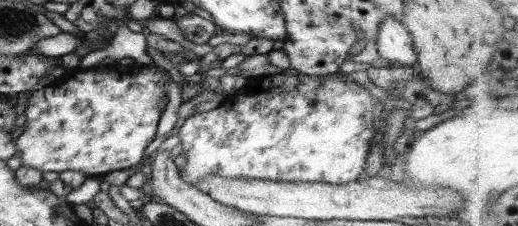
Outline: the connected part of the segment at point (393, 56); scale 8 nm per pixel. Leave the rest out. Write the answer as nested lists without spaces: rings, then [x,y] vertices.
[[[385,16],[376,36],[379,57],[388,59],[390,66],[416,64],[416,51],[409,31],[395,16]]]

